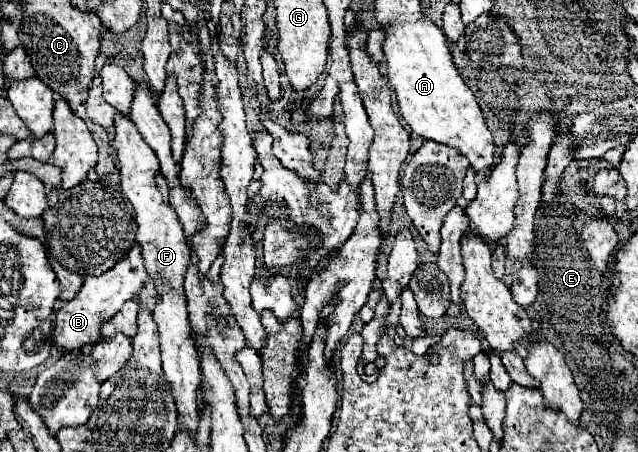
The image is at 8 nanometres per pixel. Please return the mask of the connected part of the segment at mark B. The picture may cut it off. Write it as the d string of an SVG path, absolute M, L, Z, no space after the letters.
M134 245L128 251L128 255L122 261L118 261L110 271L106 271L98 277L94 277L94 275L84 277L84 285L78 291L78 295L72 301L64 303L64 307L60 307L56 313L54 343L62 351L74 351L74 349L80 349L92 341L100 341L100 325L104 321L108 321L112 315L116 315L124 301L138 299L142 309L152 311L156 297L158 297L156 285L144 269L140 245Z

